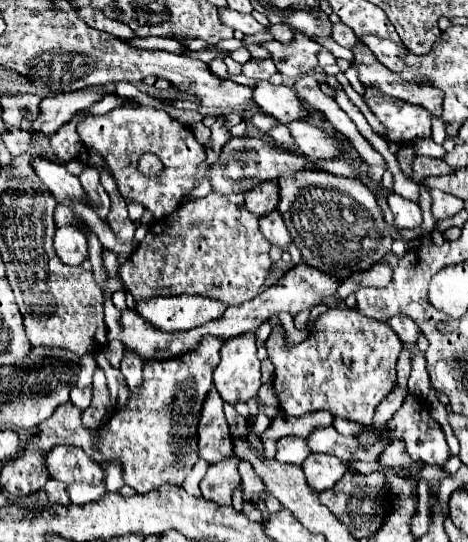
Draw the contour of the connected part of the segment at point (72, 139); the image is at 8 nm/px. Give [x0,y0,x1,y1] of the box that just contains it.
[50,117,84,163]

